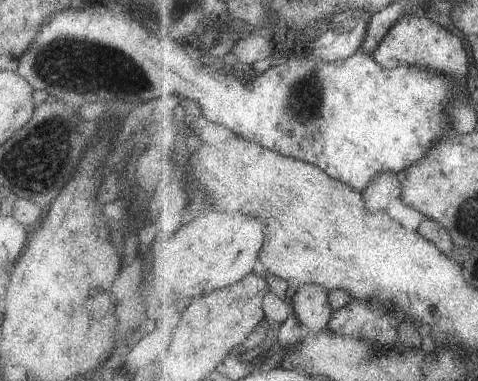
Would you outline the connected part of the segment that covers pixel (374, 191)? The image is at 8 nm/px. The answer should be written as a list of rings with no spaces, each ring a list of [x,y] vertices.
[[[385,170],[367,186],[364,191],[366,206],[369,210],[386,210],[391,200],[400,199],[402,194],[402,175]]]

